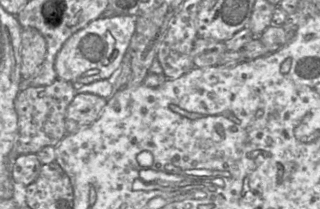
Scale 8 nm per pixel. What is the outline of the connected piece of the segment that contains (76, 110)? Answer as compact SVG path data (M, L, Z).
M77 93L66 111L66 132L73 134L94 123L101 115L107 101L95 94Z

